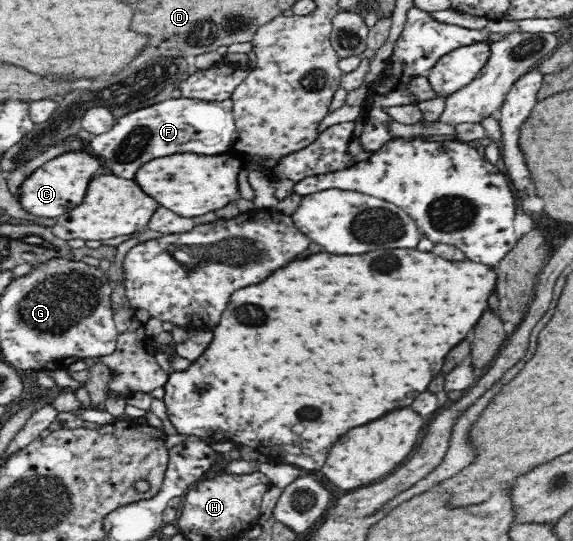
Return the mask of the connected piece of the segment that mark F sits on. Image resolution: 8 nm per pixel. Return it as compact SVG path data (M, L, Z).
M181 97L126 112L116 118L112 130L94 136L87 145L94 155L102 156L102 166L109 168L114 176L134 179L136 170L154 158L176 153L206 156L230 153L236 134L232 98L204 102Z

